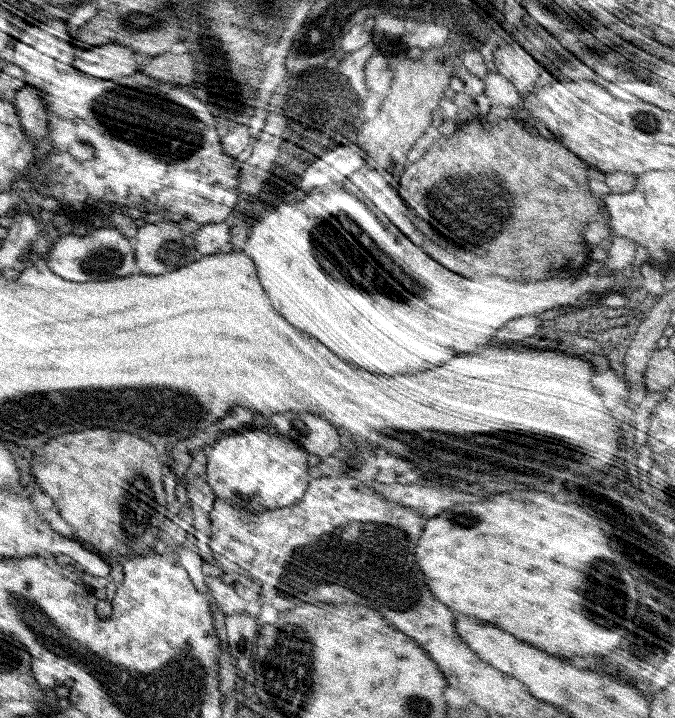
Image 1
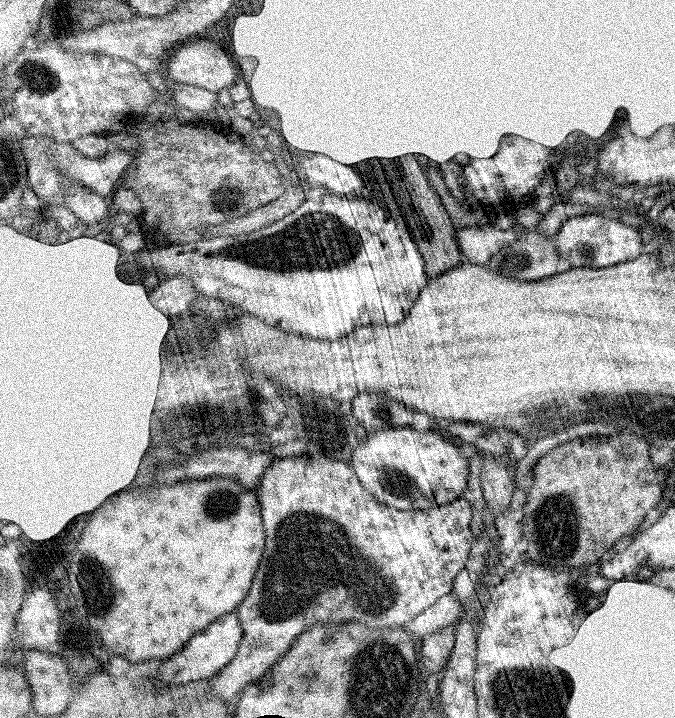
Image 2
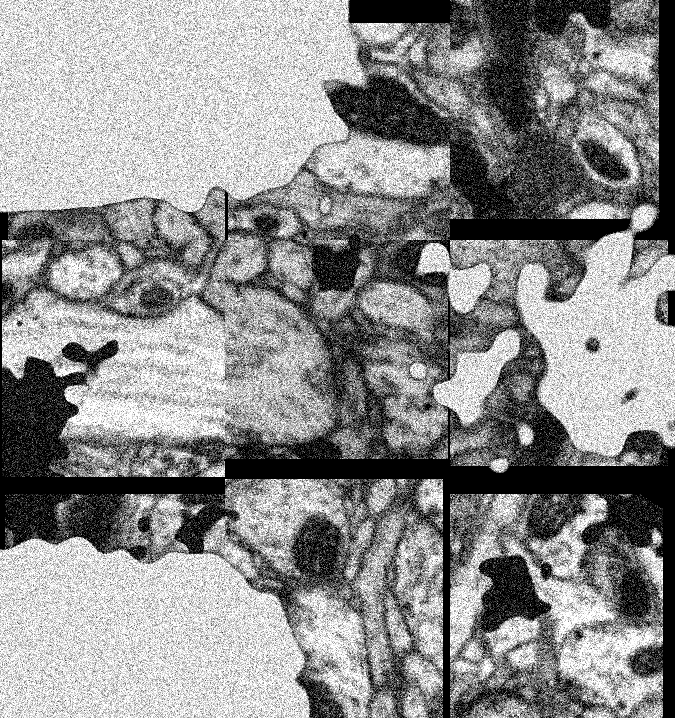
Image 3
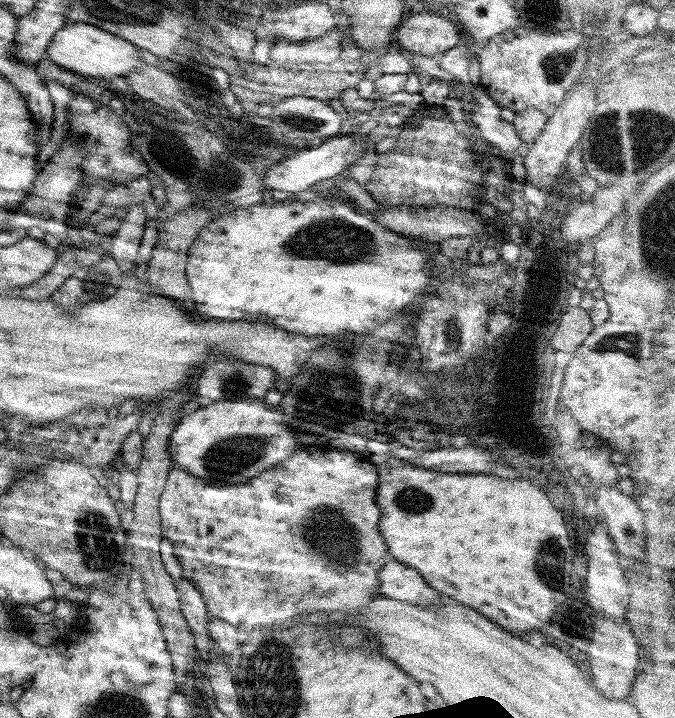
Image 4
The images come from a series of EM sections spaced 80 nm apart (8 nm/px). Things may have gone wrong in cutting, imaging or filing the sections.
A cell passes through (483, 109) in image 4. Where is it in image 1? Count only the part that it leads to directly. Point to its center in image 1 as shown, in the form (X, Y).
(658, 218)

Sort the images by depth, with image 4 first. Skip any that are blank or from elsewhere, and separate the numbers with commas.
4, 3, 2, 1

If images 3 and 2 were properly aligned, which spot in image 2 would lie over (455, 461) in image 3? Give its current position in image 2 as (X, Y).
(214, 388)

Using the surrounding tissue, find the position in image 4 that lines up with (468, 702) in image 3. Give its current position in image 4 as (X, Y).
(404, 111)

